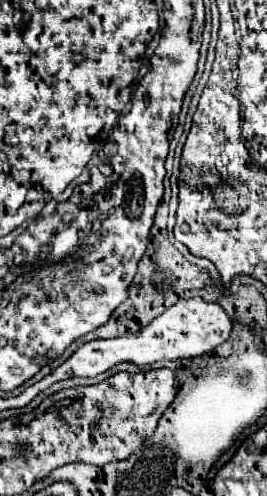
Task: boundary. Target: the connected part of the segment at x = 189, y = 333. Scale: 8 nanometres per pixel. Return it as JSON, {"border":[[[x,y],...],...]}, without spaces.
{"border":[[[189,298],[179,300],[171,308],[167,308],[161,316],[157,316],[149,326],[141,328],[137,334],[127,334],[111,340],[91,340],[77,348],[61,366],[57,366],[51,374],[47,374],[43,380],[35,382],[27,388],[27,404],[45,388],[49,388],[53,382],[71,378],[71,376],[97,376],[109,368],[113,368],[119,362],[135,362],[137,366],[153,364],[159,360],[177,360],[177,358],[195,358],[201,356],[221,342],[229,338],[231,332],[231,320],[227,318],[225,310],[219,304],[205,302],[203,298]]]}

